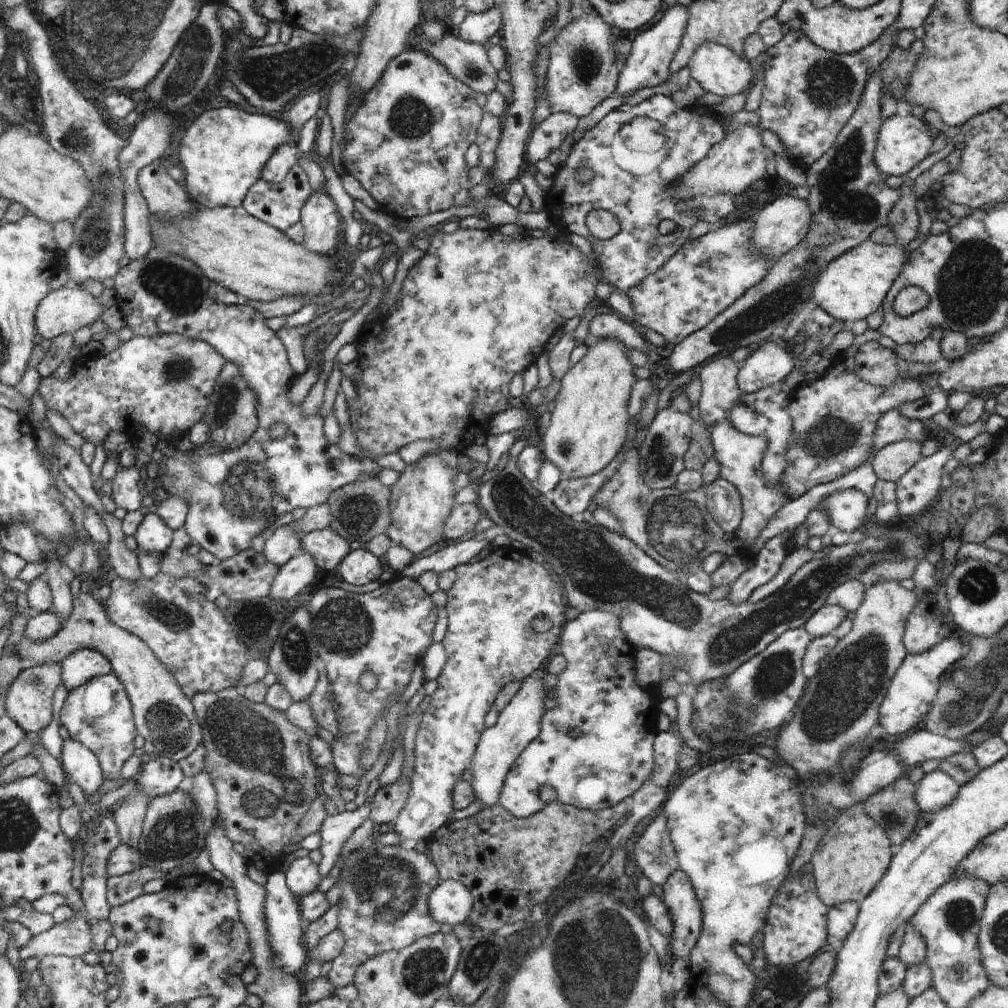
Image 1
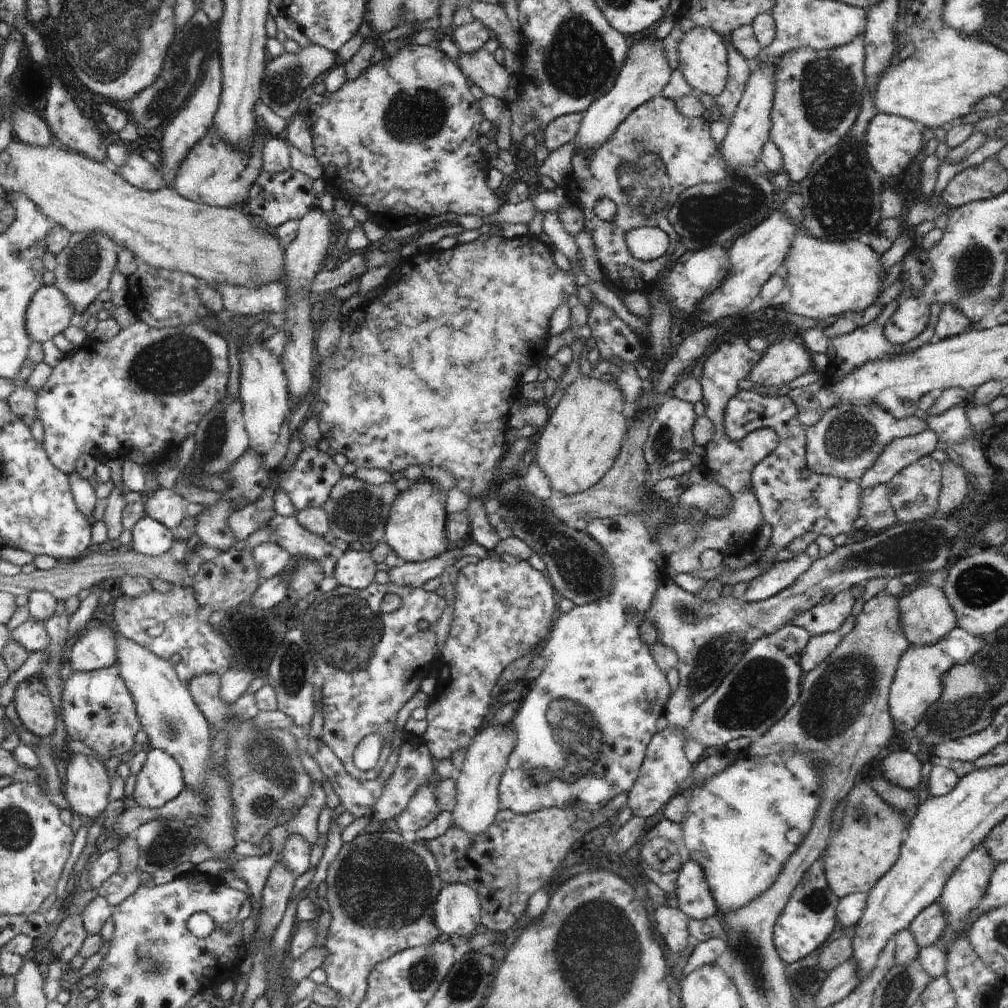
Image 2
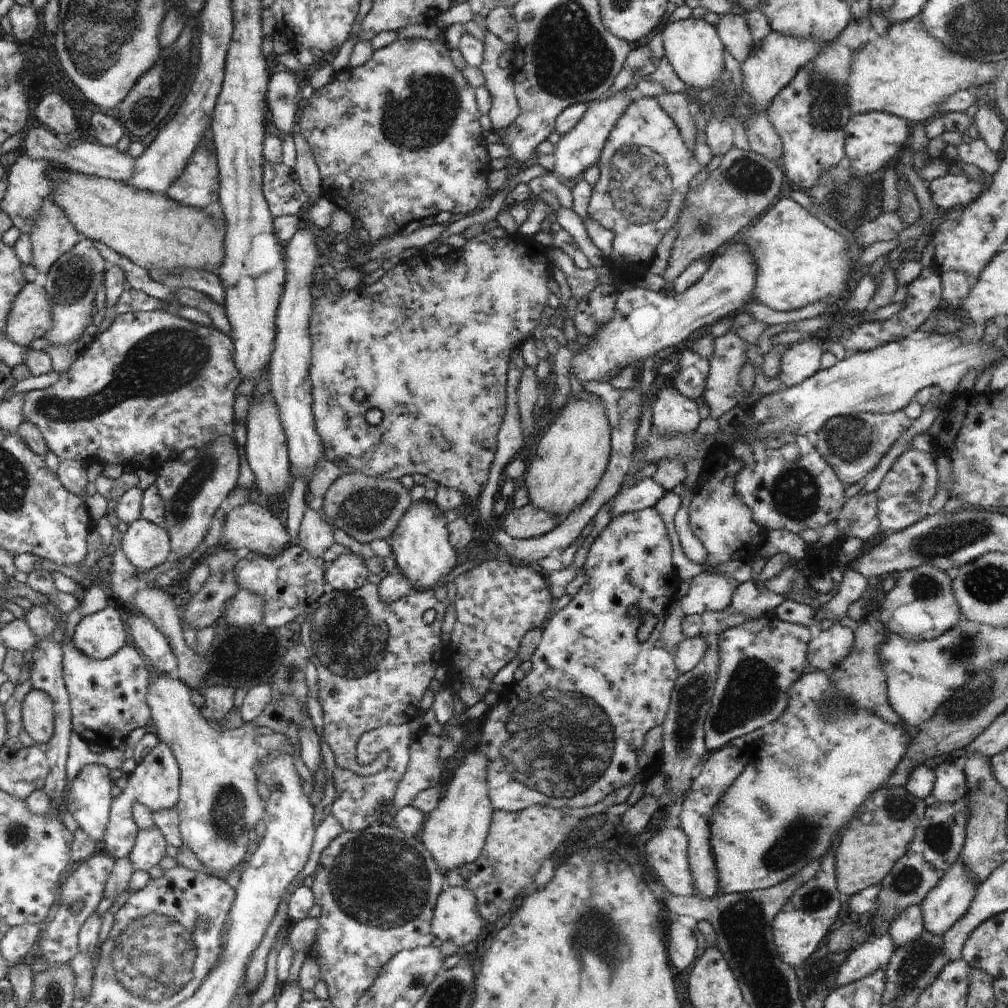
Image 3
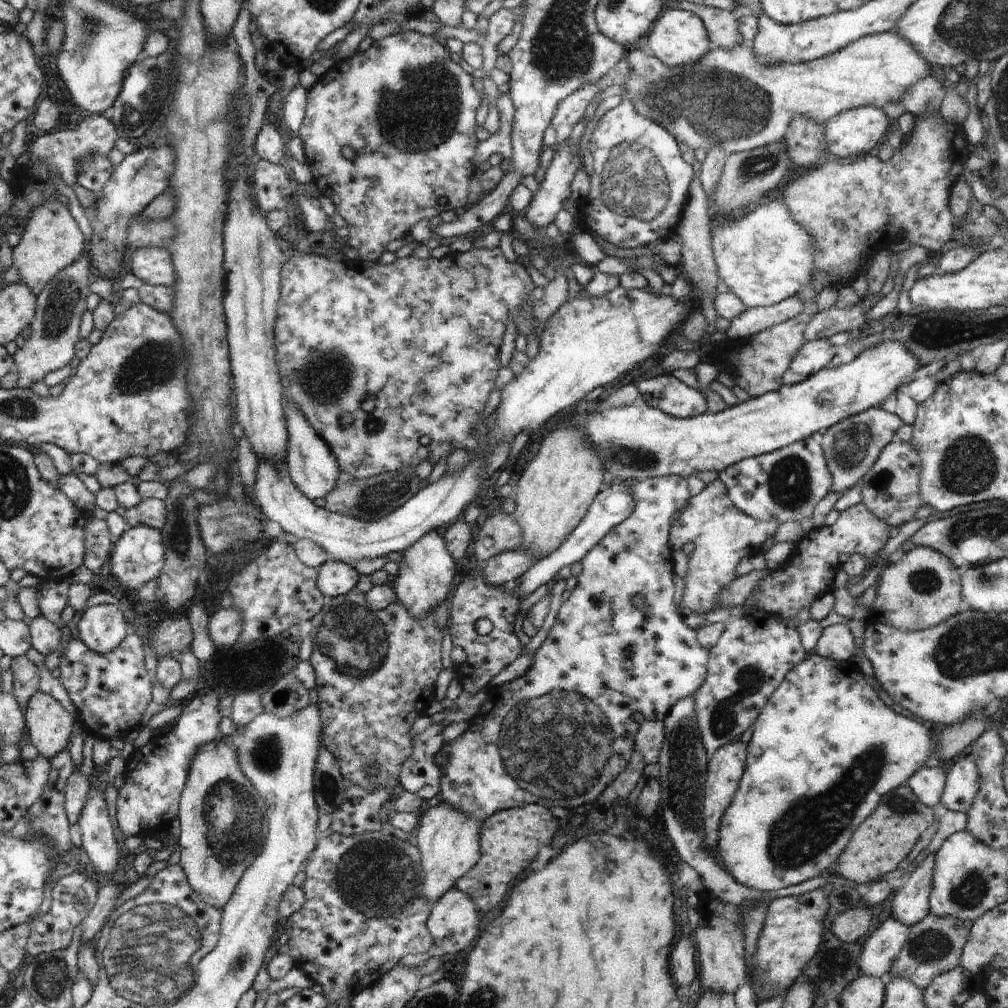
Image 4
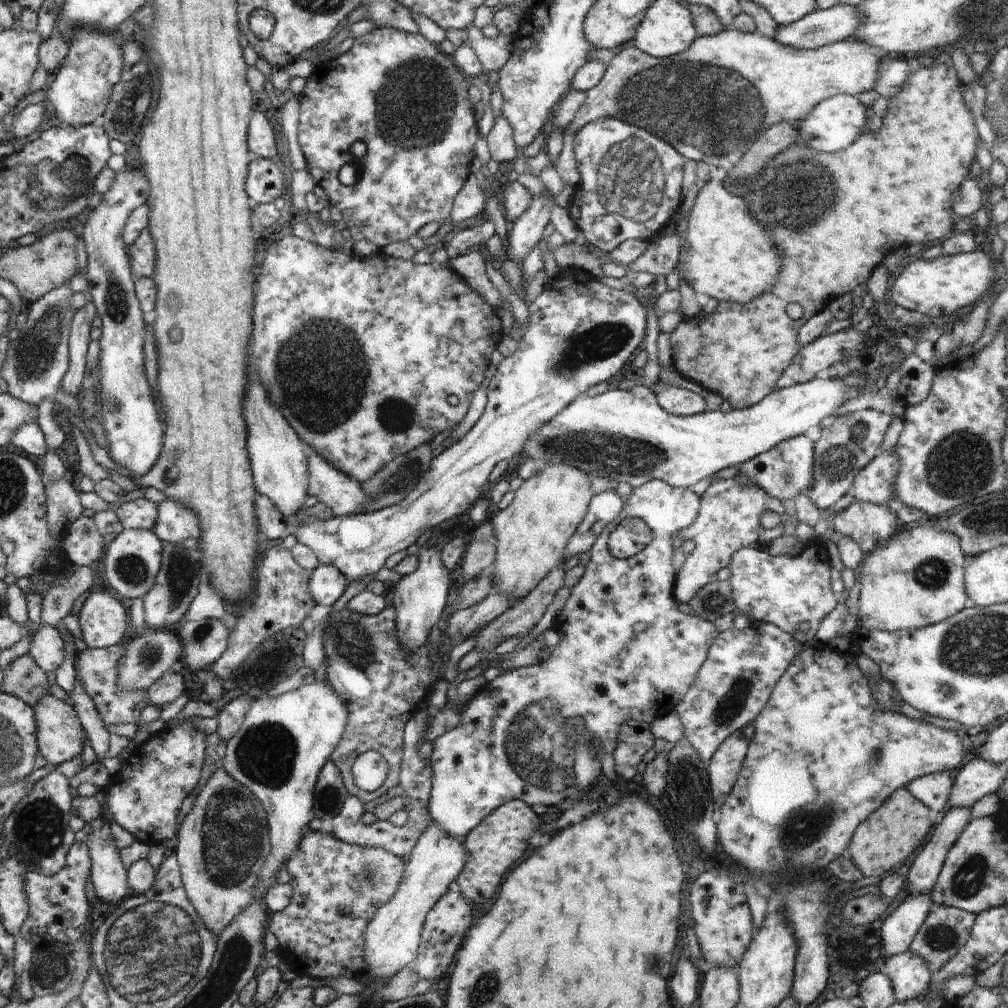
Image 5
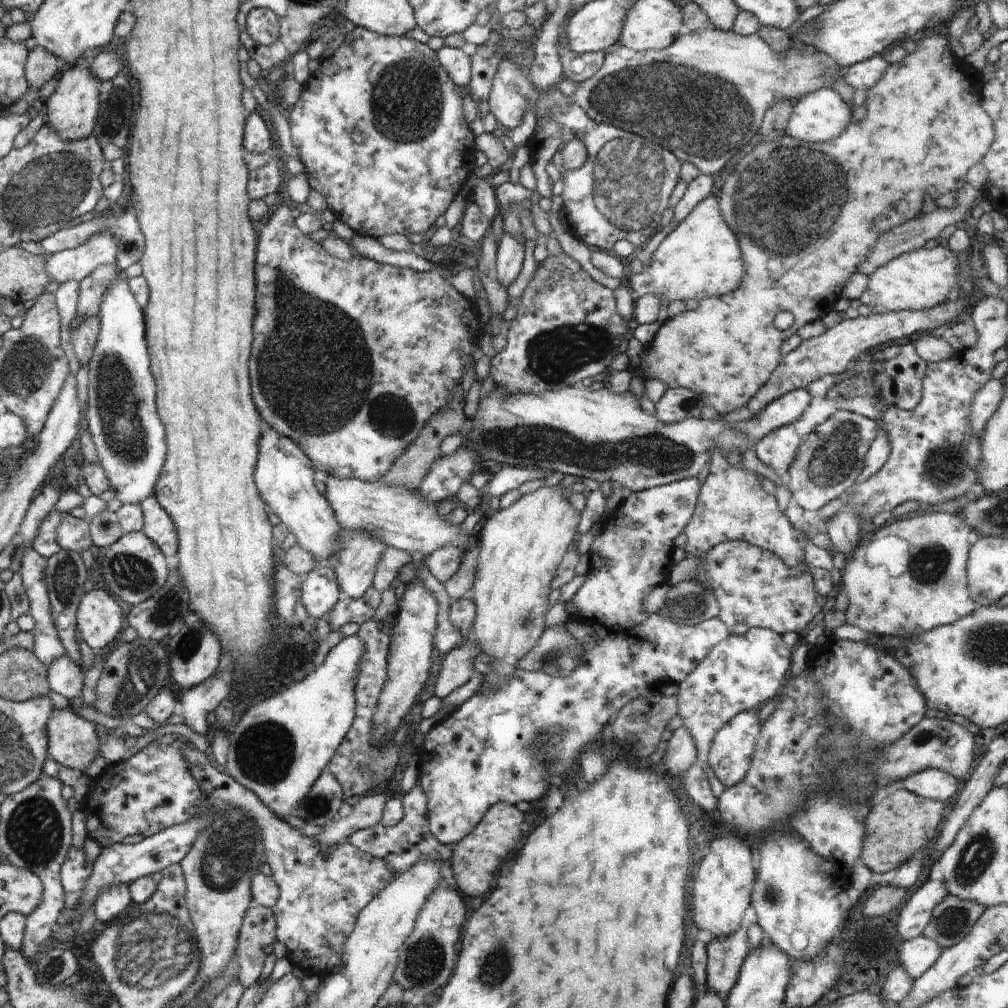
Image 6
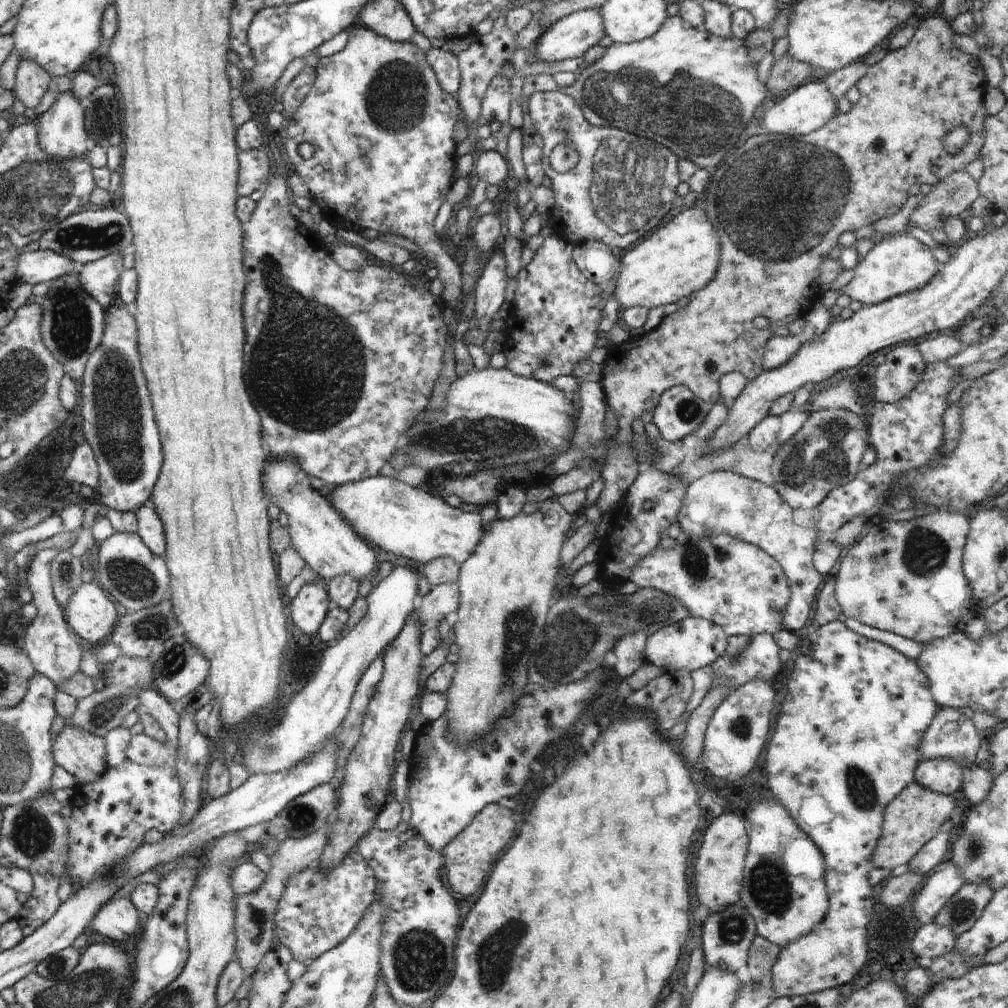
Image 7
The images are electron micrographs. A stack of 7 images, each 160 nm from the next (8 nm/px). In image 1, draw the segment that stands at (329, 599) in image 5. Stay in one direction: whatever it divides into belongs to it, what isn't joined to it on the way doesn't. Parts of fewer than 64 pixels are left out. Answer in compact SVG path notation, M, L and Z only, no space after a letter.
M354 546L335 573L340 574L347 583L362 586L378 581L383 571L380 560L374 554L364 547Z

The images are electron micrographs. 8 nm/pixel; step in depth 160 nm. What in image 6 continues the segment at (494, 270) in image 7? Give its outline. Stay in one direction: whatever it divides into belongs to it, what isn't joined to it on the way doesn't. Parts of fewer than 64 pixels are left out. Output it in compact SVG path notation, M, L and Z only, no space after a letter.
M504 233L498 242L497 255L495 256L495 267L497 268L498 280L506 287L510 286L514 280L516 280L520 270L522 270L522 261L524 260L524 243L526 241L525 235L524 240L518 240L511 234Z

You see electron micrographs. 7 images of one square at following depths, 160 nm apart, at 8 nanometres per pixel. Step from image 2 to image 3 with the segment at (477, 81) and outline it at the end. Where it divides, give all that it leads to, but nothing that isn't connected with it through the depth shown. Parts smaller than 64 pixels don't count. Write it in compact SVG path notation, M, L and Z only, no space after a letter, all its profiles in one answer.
M486 30L484 60L478 67L486 83L484 87L491 95L491 108L487 113L491 121L492 129L507 128L518 118L520 108L514 92L514 84L511 80L511 70L502 69L498 65L500 56L510 50L511 46L504 44L500 38Z

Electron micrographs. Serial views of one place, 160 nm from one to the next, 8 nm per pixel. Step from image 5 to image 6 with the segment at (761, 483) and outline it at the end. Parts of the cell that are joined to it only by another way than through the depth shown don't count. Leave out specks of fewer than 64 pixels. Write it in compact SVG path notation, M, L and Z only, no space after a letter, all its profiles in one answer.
M786 425L759 440L754 452L764 466L785 477L802 441L797 430L792 425Z

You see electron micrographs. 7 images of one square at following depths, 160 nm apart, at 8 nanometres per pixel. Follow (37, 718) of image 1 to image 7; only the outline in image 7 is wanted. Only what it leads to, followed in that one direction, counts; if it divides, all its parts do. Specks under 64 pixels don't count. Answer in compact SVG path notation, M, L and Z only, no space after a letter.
M66 724L54 736L55 763L75 776L80 785L94 782L107 769L104 737Z

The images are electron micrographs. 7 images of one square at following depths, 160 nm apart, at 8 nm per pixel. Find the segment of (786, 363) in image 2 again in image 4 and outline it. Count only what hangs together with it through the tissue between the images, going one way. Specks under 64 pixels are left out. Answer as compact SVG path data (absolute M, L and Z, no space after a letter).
M826 339L806 341L798 354L790 361L788 370L783 374L784 385L795 385L819 370L826 369L828 362L838 354L838 346L832 346Z

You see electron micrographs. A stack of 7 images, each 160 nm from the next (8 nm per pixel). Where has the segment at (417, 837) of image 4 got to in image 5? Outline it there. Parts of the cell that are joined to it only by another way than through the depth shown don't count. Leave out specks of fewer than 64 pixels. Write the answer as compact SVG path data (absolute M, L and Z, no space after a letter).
M431 818L406 860L405 873L396 894L389 903L379 908L364 931L365 974L356 980L367 988L374 979L392 978L401 968L414 964L427 914L438 899L449 891L448 886L458 878L460 871L466 866L466 861L467 850L462 840L452 835L447 836Z

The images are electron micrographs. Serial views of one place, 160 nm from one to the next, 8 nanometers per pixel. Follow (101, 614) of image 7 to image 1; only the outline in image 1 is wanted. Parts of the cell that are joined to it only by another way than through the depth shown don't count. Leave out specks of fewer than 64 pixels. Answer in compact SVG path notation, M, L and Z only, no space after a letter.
M80 648L62 660L61 684L70 691L96 676L111 673L113 673L112 666L104 654L92 648Z

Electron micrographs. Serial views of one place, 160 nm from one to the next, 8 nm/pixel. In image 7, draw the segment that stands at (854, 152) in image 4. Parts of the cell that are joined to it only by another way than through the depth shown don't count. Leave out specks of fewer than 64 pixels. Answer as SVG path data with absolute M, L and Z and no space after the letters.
M808 80L780 96L770 110L763 112L764 117L759 123L760 127L769 133L789 137L806 136L822 128L836 114L839 114L836 99L830 94L824 82Z

